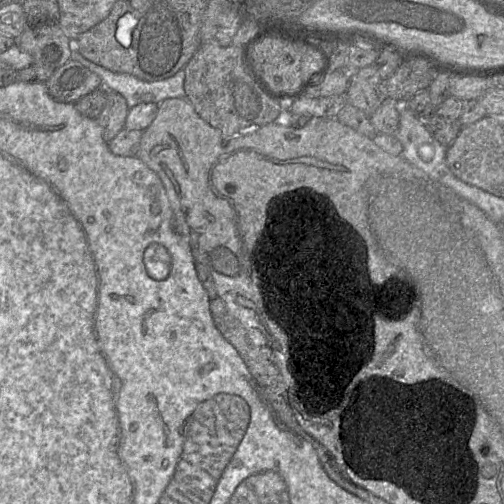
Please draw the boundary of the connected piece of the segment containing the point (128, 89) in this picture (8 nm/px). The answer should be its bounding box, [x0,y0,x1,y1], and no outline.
[72,50,185,108]

